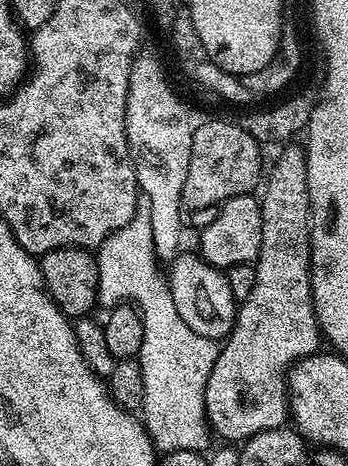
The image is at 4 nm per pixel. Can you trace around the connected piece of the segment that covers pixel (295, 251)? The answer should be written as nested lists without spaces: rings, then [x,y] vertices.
[[[286,144],[281,147],[278,159],[269,163],[268,173],[264,178],[264,185],[261,187],[260,201],[262,203],[262,239],[260,240],[260,252],[253,263],[256,272],[256,285],[248,300],[244,300],[237,307],[234,316],[234,326],[230,329],[228,337],[221,343],[216,364],[212,364],[212,372],[208,376],[208,384],[204,394],[204,408],[206,409],[206,421],[215,435],[222,437],[221,441],[226,444],[241,444],[247,438],[256,436],[265,430],[276,430],[287,425],[290,418],[290,395],[288,393],[287,378],[294,363],[301,358],[309,358],[312,354],[319,353],[318,338],[320,342],[320,331],[318,328],[318,317],[314,315],[314,301],[312,300],[312,288],[310,287],[310,197],[308,196],[308,164],[306,163],[306,151],[301,145]]]

